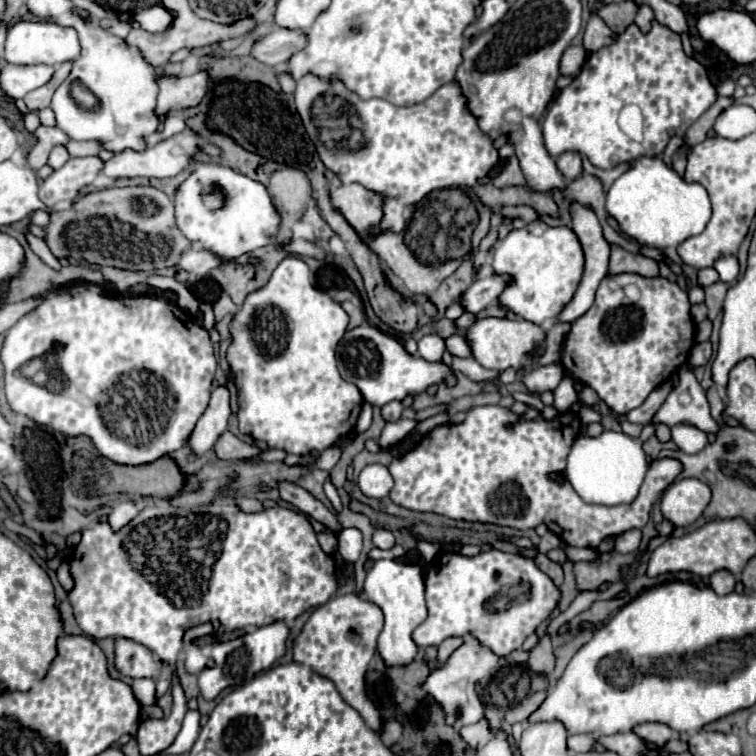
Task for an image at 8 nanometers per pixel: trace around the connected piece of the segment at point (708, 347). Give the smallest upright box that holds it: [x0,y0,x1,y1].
[690,343,712,367]

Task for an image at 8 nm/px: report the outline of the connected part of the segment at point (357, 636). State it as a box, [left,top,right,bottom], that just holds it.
[294,593,384,733]

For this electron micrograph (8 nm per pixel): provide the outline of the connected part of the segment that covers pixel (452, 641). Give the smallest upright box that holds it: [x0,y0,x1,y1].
[438,637,462,663]

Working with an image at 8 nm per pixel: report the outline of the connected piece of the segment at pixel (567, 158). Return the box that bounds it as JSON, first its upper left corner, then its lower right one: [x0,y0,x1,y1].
[556,151,582,179]

